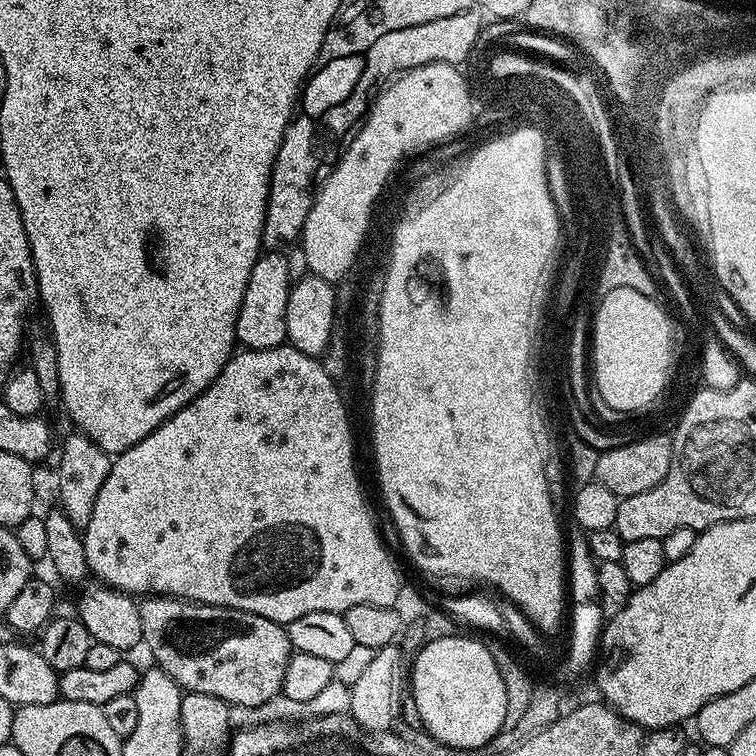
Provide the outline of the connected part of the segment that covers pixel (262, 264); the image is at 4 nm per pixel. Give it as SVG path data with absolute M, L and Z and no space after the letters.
M265 251L254 262L254 270L250 270L250 282L246 282L246 294L242 294L242 306L236 319L236 339L245 349L276 348L287 341L286 302L288 289L292 285L283 251Z

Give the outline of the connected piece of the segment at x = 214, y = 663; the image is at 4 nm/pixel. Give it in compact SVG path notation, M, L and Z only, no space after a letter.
M273 620L260 624L256 632L236 636L236 640L220 644L216 652L204 657L204 686L274 686L273 693L274 690L282 690L286 666L293 651L285 625L276 624Z

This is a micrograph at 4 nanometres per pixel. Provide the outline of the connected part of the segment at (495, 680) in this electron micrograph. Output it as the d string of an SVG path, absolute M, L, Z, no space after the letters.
M453 634L427 641L423 646L425 648L417 654L416 661L410 664L410 696L412 692L416 712L428 731L425 733L448 748L467 750L490 745L496 736L505 731L508 695L502 682L502 674L498 674L498 666L490 654L487 643L483 639L471 640L468 636Z

